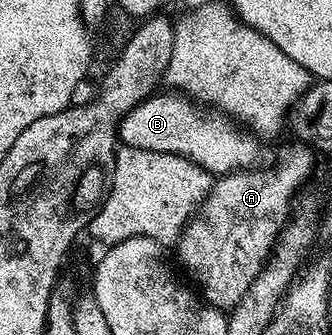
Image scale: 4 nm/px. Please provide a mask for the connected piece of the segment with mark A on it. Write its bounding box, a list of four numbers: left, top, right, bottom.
[175,143,314,310]

